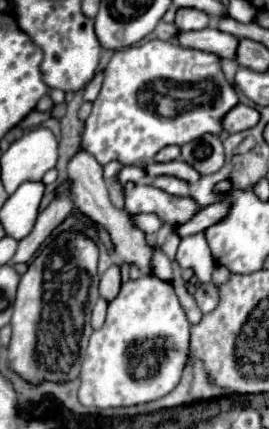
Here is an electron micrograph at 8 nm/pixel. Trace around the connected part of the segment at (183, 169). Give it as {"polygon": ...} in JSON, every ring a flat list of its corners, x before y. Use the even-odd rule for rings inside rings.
{"polygon":[[182,159,170,161,170,163,152,163,146,167,150,177,158,177,158,175,172,175,178,177,190,185,194,185,200,179,200,173,196,173,196,169,192,169,188,163,184,163]]}

